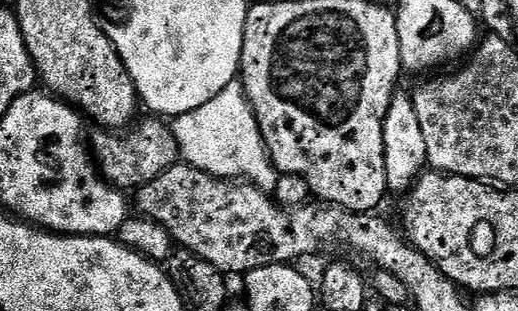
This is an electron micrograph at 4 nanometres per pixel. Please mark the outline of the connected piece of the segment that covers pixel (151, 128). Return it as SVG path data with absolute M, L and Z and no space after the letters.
M163 118L147 119L151 120L140 119L134 127L122 134L103 134L103 137L93 144L98 171L111 187L137 190L153 182L153 178L161 178L161 174L165 174L165 170L169 170L180 159L172 125Z

